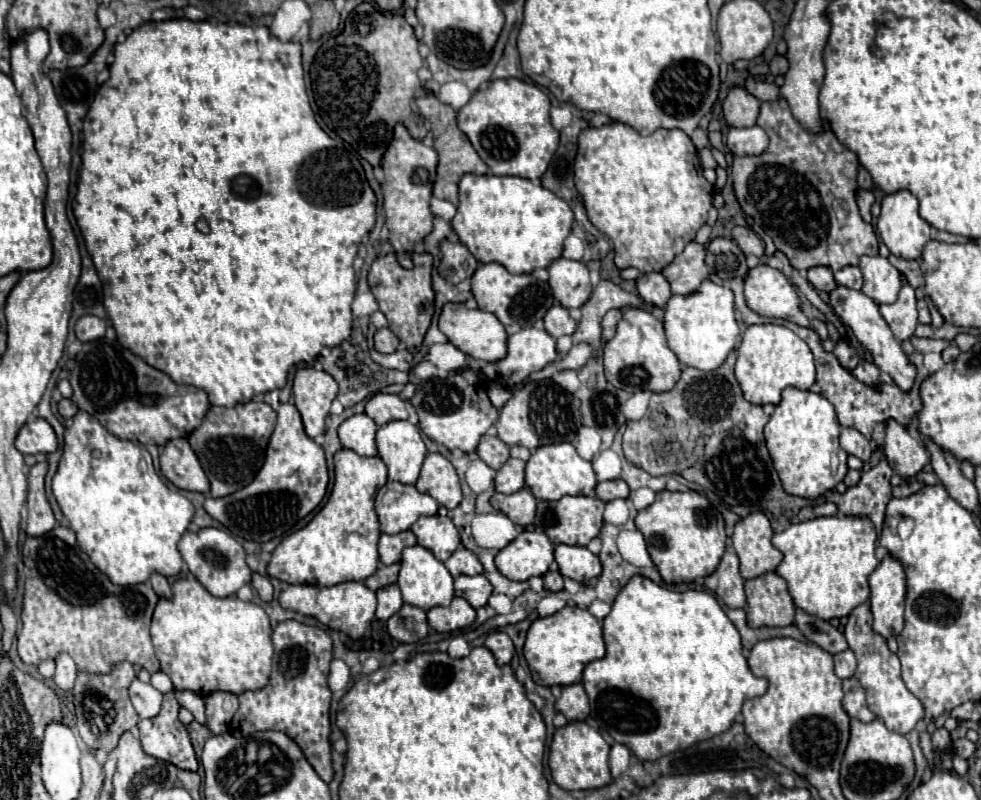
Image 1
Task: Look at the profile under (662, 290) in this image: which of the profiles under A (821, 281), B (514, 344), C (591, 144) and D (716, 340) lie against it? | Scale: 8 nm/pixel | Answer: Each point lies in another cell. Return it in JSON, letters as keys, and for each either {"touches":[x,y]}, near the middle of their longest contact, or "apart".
{"A":"apart","B":"apart","C":{"touches":[651,271]},"D":{"touches":[667,300]}}

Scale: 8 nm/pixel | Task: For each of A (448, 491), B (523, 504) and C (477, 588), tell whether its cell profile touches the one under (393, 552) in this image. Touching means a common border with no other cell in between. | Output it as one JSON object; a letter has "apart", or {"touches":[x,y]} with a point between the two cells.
{"A":"apart","B":"apart","C":"apart"}

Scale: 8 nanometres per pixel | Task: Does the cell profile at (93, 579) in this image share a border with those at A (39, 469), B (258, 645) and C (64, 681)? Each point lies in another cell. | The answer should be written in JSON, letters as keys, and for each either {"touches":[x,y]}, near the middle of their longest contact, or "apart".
{"A":{"touches":[43,534]},"B":{"touches":[151,637]},"C":{"touches":[71,658]}}

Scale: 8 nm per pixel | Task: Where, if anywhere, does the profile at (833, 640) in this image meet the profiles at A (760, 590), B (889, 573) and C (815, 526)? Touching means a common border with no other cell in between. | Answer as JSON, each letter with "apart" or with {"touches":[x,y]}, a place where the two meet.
{"A":{"touches":[794,615]},"B":"apart","C":{"touches":[813,614]}}

